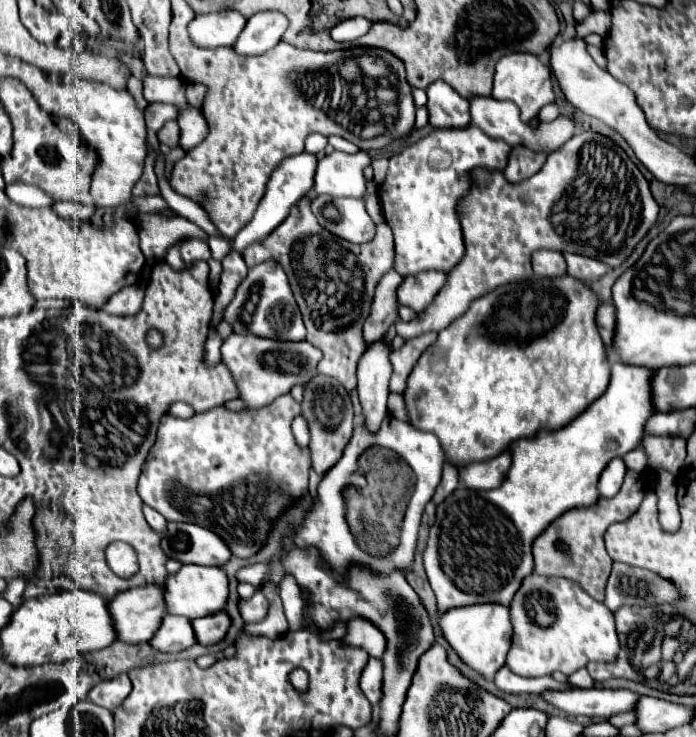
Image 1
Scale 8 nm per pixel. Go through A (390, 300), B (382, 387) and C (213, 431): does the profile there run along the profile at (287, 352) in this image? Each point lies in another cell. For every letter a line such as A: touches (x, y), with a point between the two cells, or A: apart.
A: apart
B: apart
C: touches (268, 404)

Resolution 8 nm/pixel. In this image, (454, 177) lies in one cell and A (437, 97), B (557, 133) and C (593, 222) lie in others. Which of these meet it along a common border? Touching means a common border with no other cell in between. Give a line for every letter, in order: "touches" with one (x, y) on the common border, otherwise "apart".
A: touches (453, 127)
B: touches (492, 136)
C: touches (460, 212)

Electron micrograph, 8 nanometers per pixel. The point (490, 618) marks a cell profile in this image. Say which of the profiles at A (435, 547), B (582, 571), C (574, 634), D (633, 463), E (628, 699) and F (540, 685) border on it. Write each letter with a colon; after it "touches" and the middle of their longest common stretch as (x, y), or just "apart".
A: touches (477, 603)
B: apart
C: touches (512, 635)
D: apart
E: apart
F: touches (497, 670)

